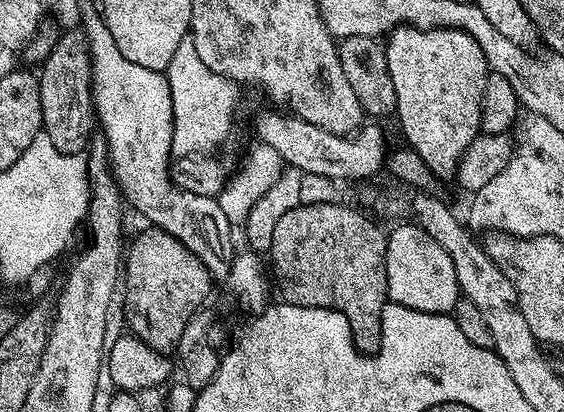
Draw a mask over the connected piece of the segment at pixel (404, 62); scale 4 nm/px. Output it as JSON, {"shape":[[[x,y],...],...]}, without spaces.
{"shape":[[[397,27],[385,39],[387,68],[393,77],[395,94],[394,118],[399,118],[399,127],[407,138],[406,146],[425,161],[436,179],[446,181],[459,169],[459,162],[469,149],[469,145],[480,135],[481,97],[485,93],[485,81],[489,70],[485,53],[469,33],[452,27],[441,29],[417,29],[416,27]]]}

